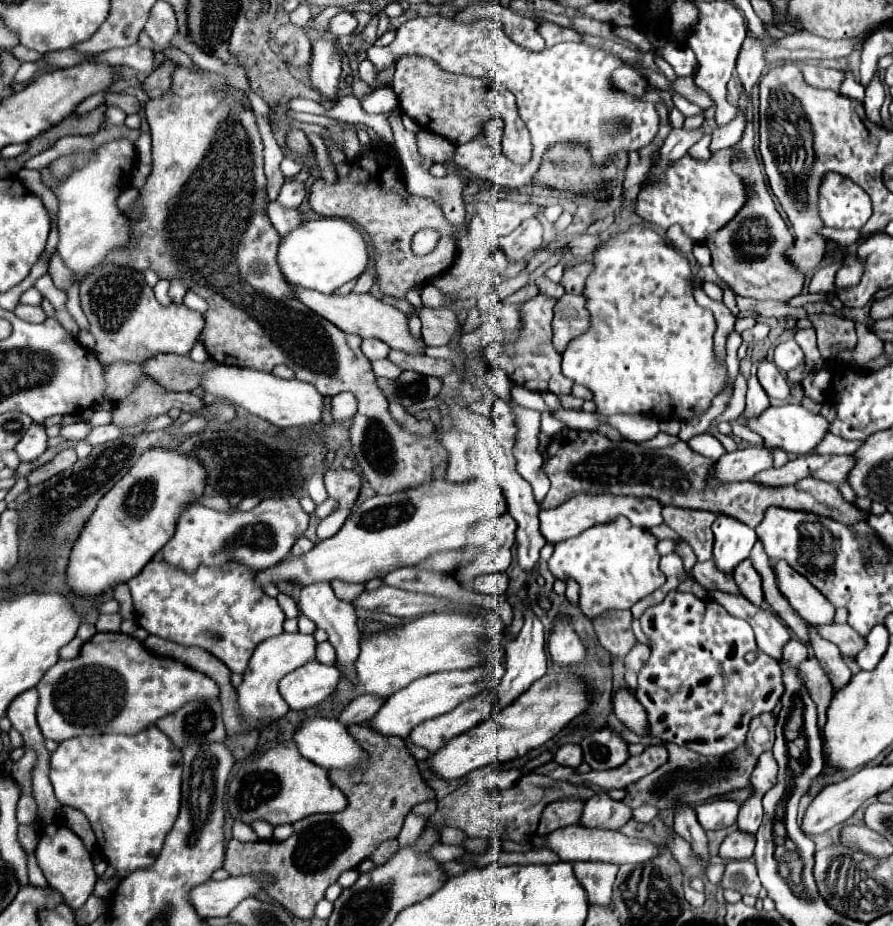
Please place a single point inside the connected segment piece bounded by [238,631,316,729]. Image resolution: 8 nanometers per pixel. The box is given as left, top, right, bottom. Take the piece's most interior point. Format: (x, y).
(259, 698)

